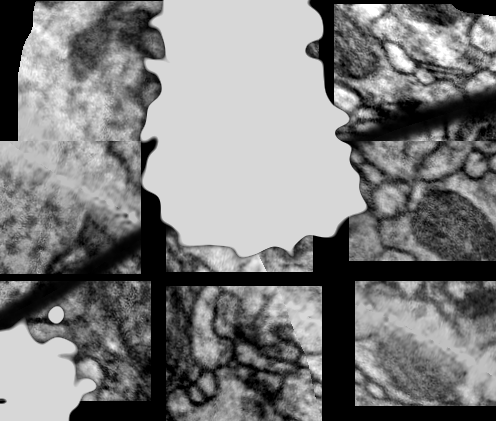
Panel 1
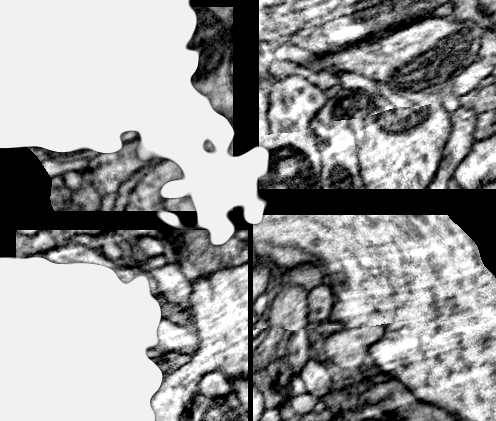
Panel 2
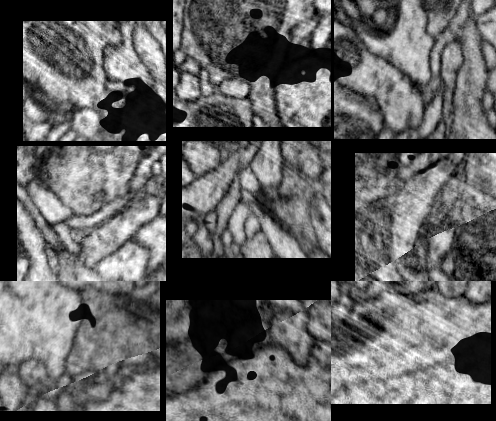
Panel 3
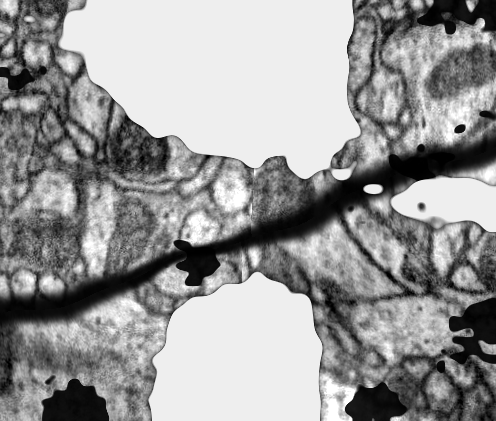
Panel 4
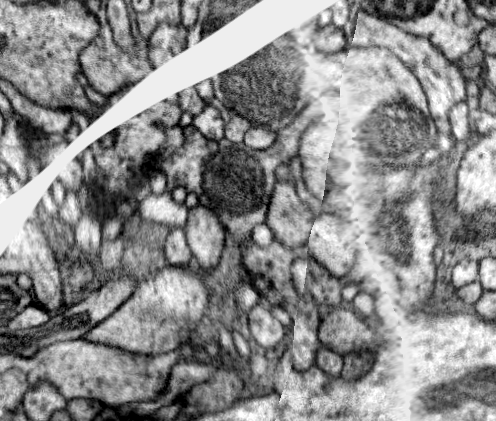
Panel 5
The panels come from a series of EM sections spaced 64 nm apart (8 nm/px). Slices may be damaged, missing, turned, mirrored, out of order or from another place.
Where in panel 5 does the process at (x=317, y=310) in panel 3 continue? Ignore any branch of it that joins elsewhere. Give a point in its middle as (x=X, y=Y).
(x=344, y=332)

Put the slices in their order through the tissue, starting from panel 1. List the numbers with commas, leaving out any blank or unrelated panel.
1, 5, 4, 2, 3

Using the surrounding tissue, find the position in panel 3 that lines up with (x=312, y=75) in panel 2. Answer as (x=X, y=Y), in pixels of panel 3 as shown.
(x=428, y=158)

